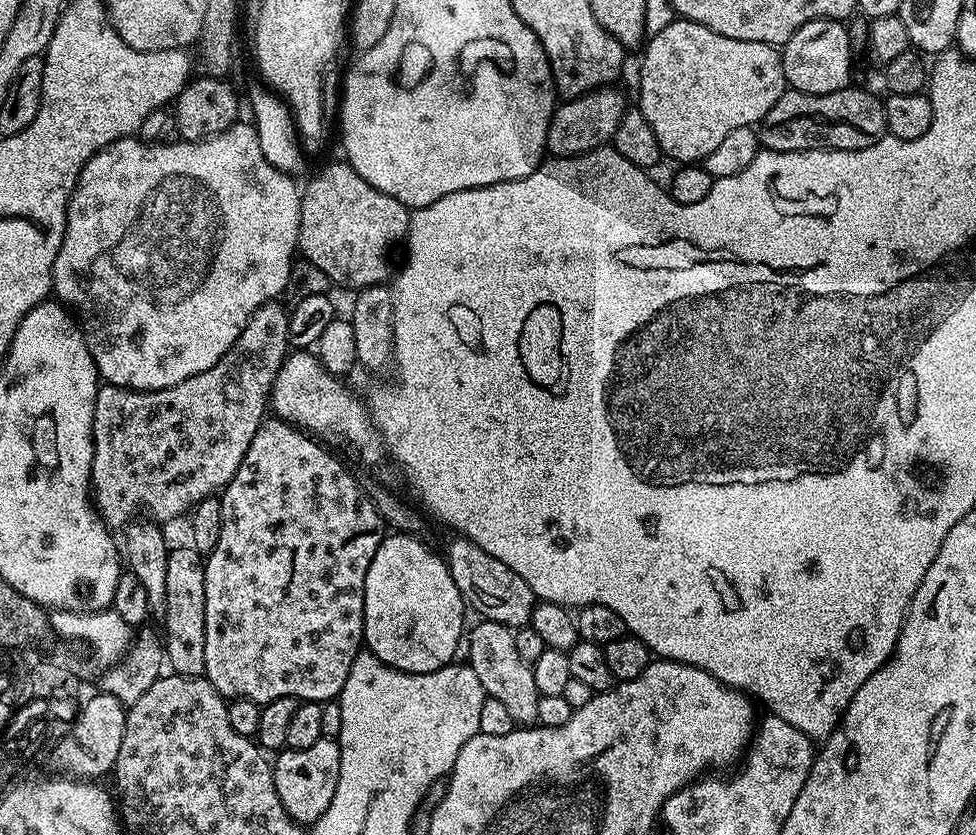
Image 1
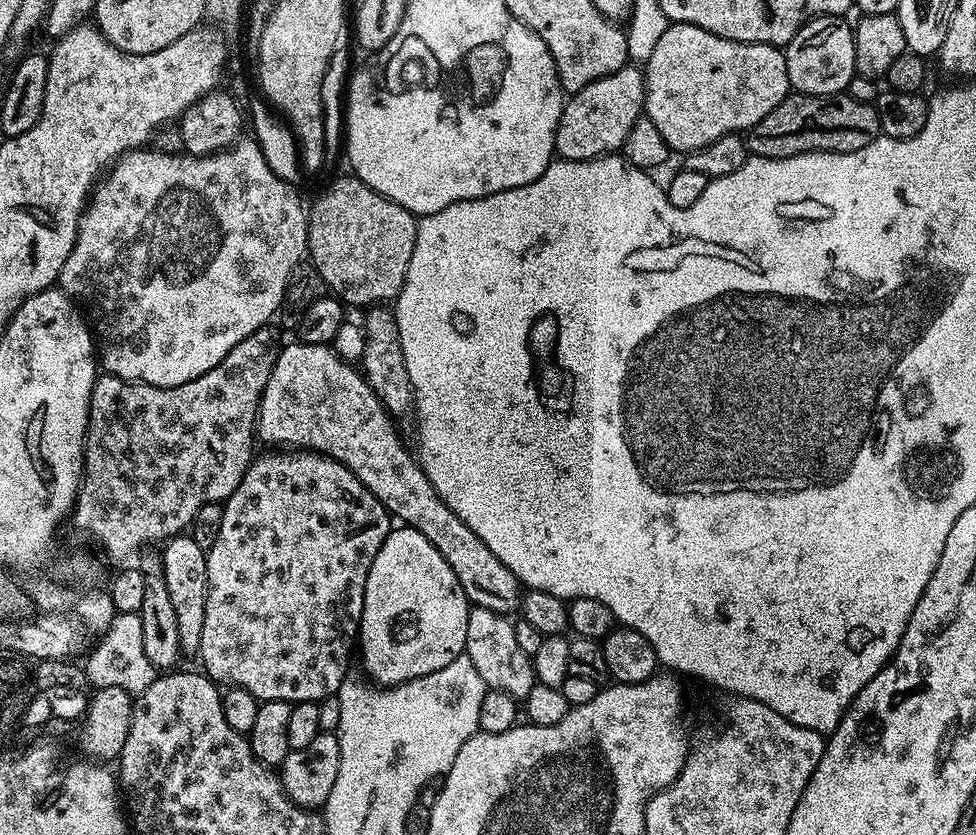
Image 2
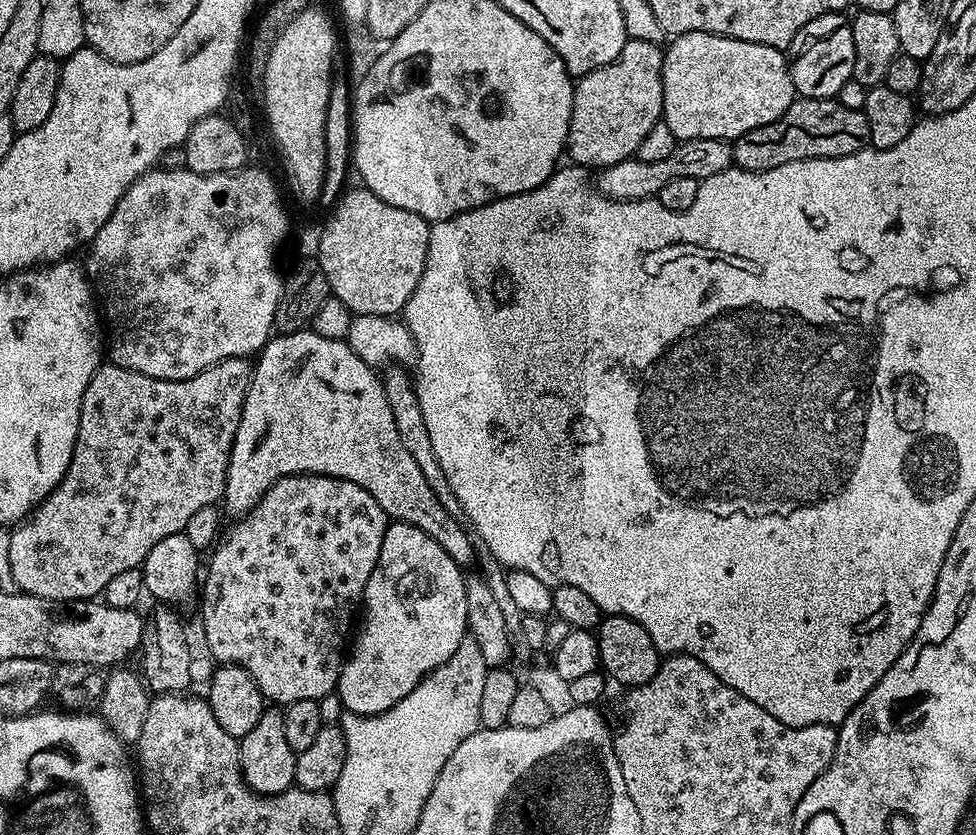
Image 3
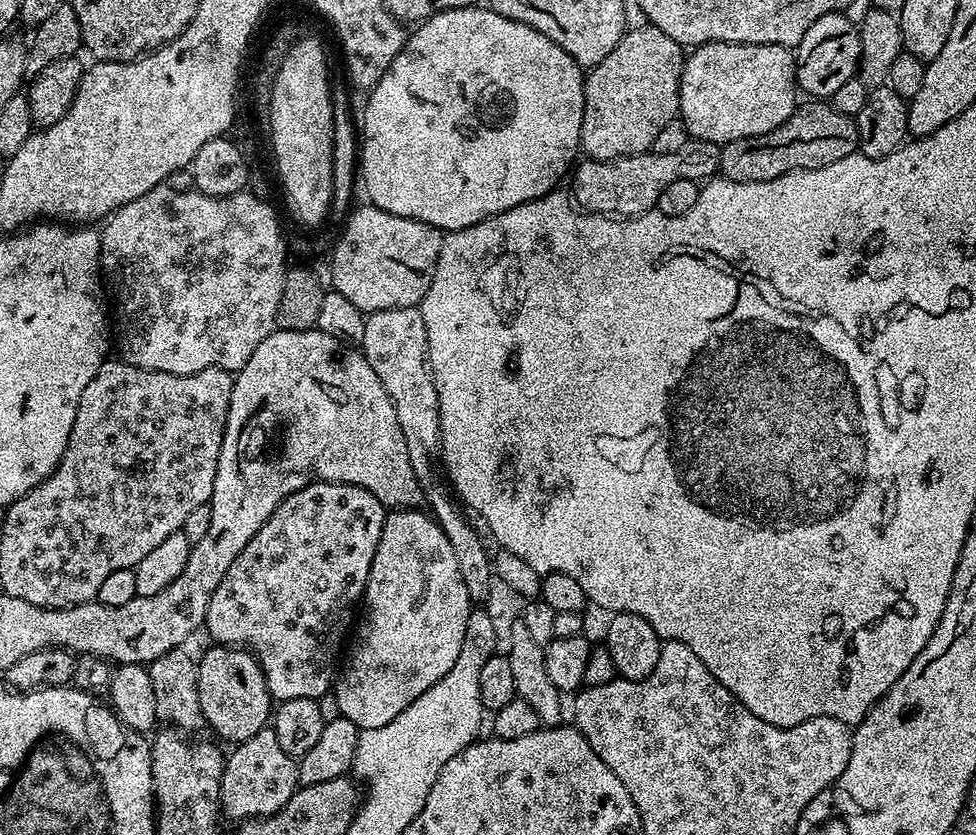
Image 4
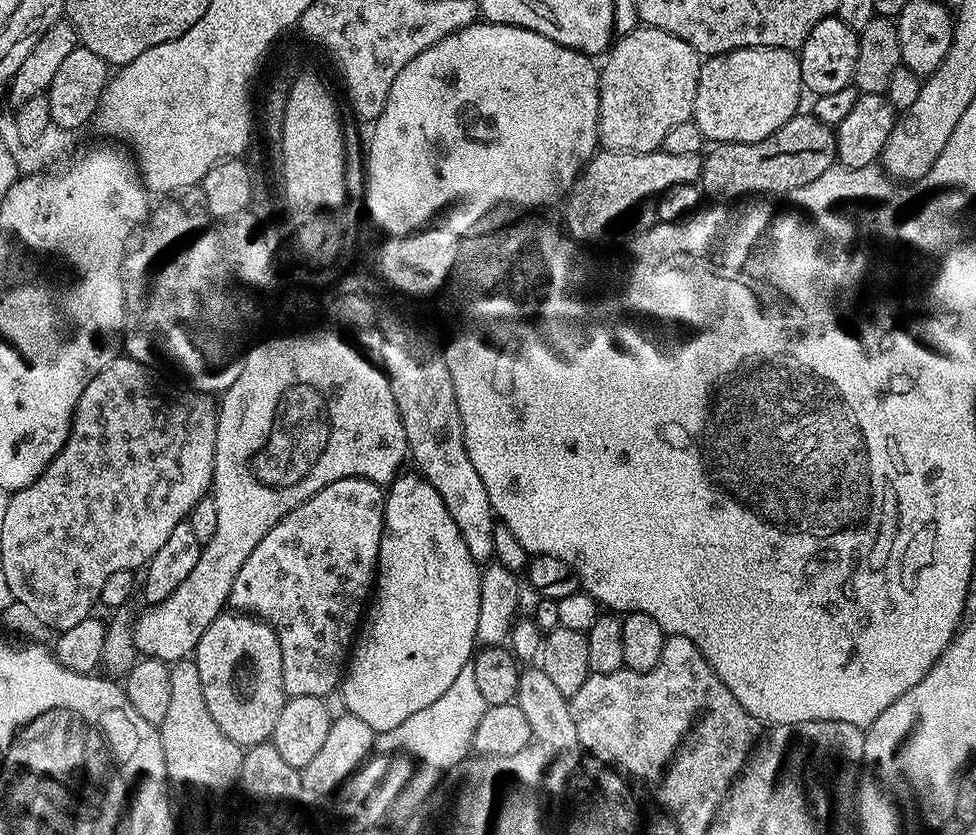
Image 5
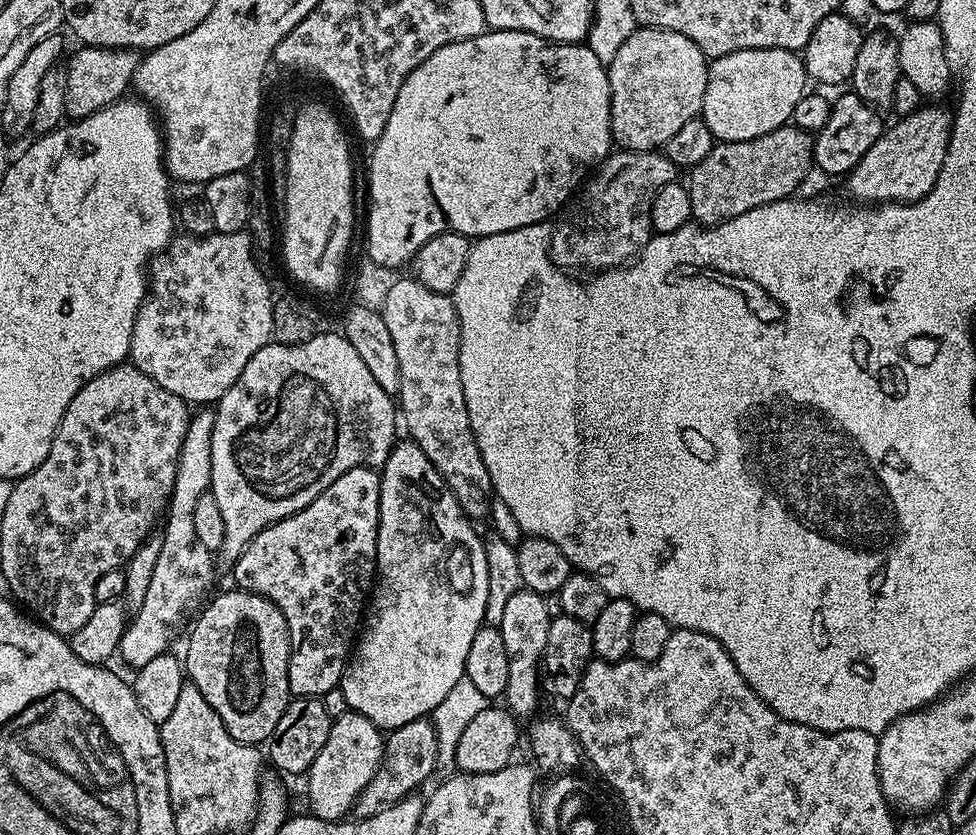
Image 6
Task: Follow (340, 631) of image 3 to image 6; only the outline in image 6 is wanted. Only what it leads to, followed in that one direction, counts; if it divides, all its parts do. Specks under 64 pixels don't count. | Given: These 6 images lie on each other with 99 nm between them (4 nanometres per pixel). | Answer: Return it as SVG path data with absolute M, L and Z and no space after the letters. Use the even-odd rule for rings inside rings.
M374 468L346 470L346 474L342 474L334 482L330 482L330 486L326 486L326 490L322 490L322 494L318 494L318 498L314 498L314 502L310 502L302 510L298 510L292 516L282 518L278 523L271 524L268 528L262 529L262 531L248 543L248 547L244 549L244 553L240 555L238 562L231 569L232 576L236 579L235 587L237 589L264 596L270 602L274 602L274 606L278 606L278 610L282 610L282 614L286 618L288 637L290 638L290 646L292 647L292 653L288 659L288 681L290 682L290 690L292 691L293 697L323 698L331 688L339 685L342 674L344 673L344 668L350 659L350 653L353 651L354 641L358 636L358 629L362 624L362 617L366 611L366 601L369 599L370 589L373 587L374 577L377 575L376 543L378 542L379 525L379 471Z

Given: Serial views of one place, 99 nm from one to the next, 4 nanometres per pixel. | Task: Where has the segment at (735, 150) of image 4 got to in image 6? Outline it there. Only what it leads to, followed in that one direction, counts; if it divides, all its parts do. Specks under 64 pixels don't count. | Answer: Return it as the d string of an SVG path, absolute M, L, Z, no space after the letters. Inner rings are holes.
M795 126L770 130L770 134L742 142L713 143L710 154L687 173L692 220L700 226L721 224L738 214L746 214L746 210L789 199L804 175L813 171L813 143L809 133Z

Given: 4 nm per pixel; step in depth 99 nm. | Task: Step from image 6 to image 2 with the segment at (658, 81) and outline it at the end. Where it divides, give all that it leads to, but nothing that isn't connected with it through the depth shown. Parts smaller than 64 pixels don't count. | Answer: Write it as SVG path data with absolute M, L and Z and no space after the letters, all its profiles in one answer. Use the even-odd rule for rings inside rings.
M625 66L606 78L582 86L565 99L556 131L555 155L561 160L593 160L623 149L630 128L644 112L644 74L639 67Z

